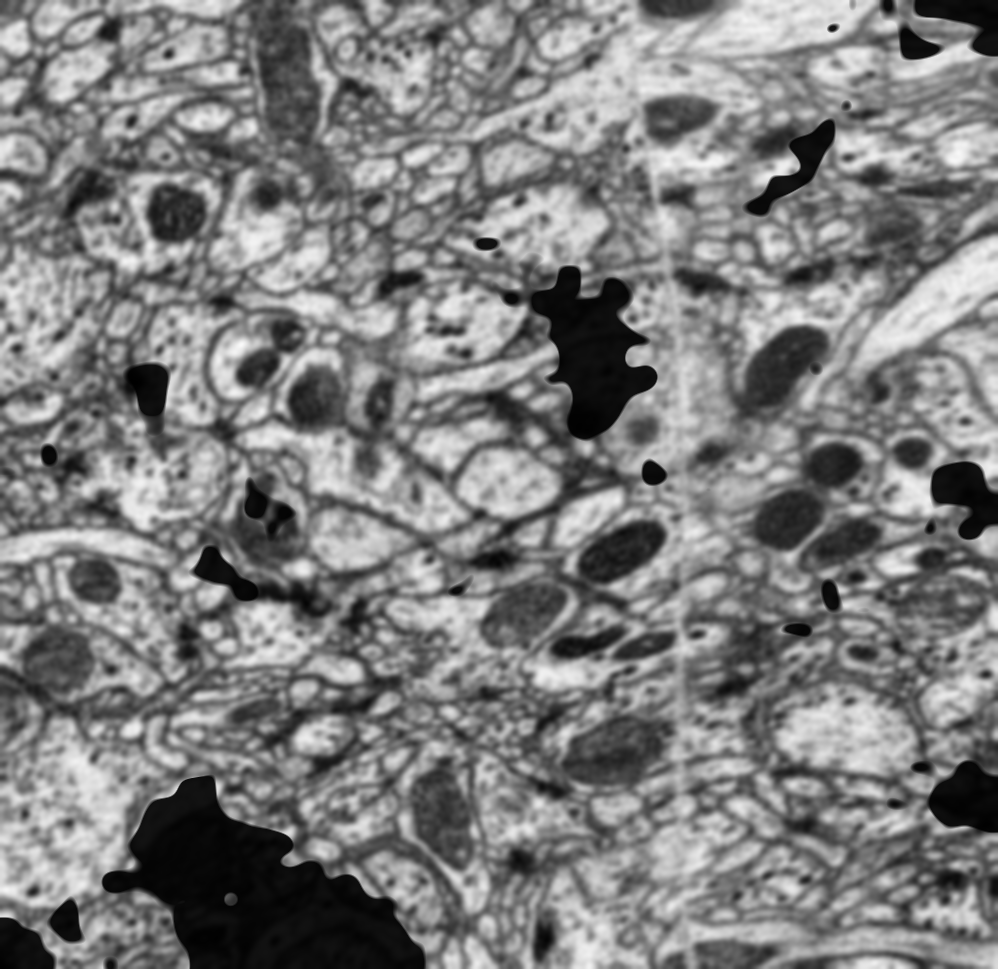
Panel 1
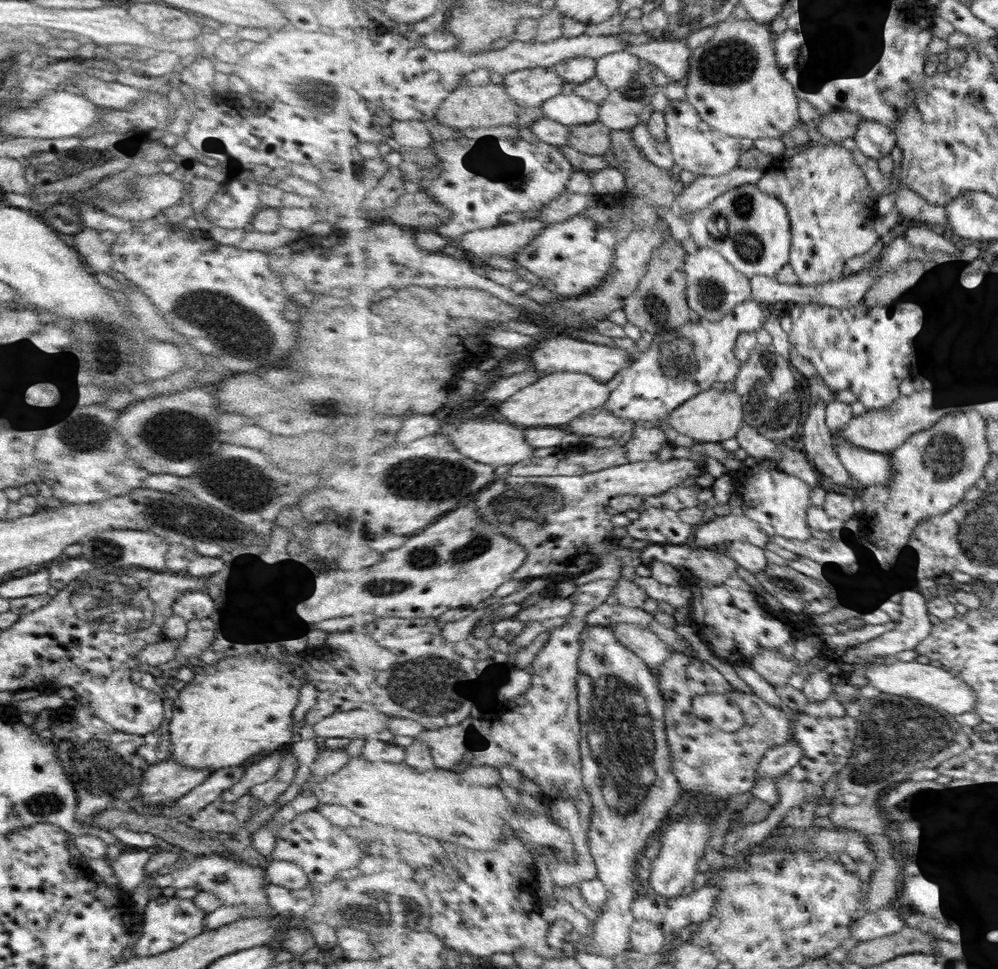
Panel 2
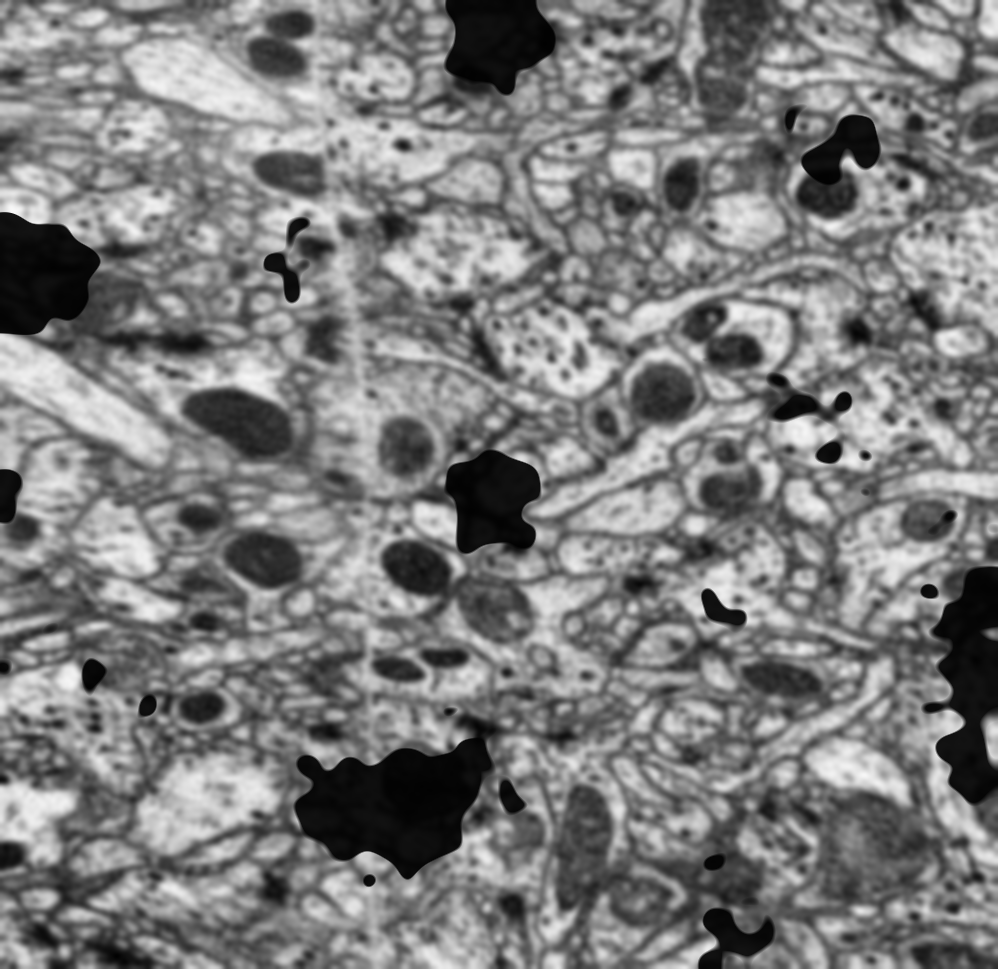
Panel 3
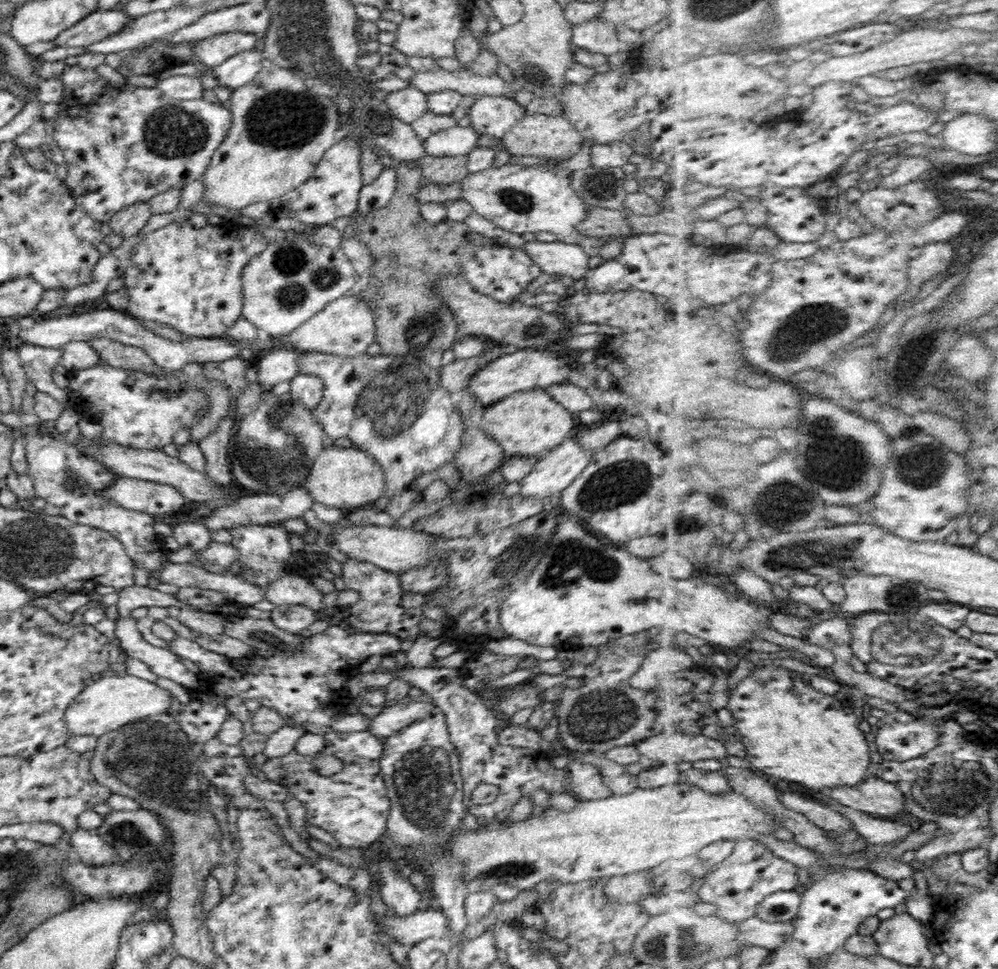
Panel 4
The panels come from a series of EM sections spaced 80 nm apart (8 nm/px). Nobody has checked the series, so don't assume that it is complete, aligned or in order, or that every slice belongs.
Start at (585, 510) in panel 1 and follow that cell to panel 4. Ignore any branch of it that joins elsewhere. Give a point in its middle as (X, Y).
(555, 470)

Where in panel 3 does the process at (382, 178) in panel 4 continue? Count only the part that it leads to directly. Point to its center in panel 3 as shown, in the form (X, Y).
(638, 242)

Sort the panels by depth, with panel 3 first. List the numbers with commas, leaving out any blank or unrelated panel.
3, 1, 2, 4

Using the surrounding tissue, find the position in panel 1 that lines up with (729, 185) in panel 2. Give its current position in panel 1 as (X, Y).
(270, 306)

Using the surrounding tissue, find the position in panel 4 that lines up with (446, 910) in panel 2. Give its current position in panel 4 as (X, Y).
(621, 939)

